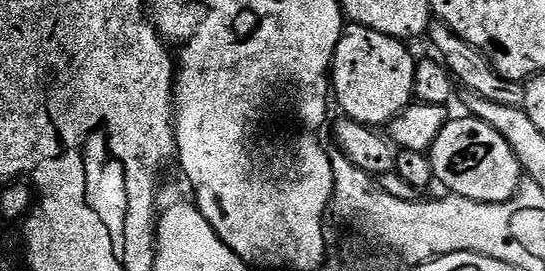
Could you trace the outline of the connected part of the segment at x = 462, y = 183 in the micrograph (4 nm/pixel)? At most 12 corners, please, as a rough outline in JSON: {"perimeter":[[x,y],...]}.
{"perimeter":[[450,118],[427,153],[446,192],[504,203],[522,167],[497,129]]}

